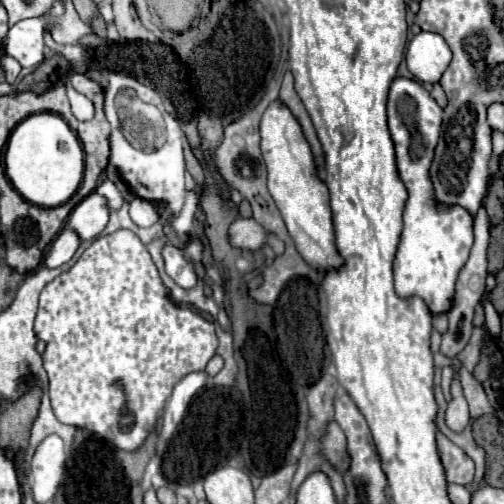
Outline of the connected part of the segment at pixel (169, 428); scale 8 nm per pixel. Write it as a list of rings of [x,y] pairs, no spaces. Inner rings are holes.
[[[194,372],[194,374],[184,376],[176,384],[176,388],[166,404],[164,420],[162,420],[162,428],[160,428],[160,438],[164,442],[168,442],[178,432],[178,426],[182,424],[184,414],[186,414],[192,398],[206,386],[206,382],[208,382],[206,372]]]

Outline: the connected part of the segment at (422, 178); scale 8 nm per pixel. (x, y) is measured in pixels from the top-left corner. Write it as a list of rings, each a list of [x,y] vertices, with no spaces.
[[[394,78],[388,94],[388,128],[396,148],[398,174],[410,194],[404,210],[404,230],[394,258],[394,288],[402,298],[420,296],[434,314],[450,310],[458,272],[468,260],[474,242],[470,214],[460,206],[436,206],[432,200],[428,168],[438,144],[440,124],[442,108],[430,92],[416,80]]]

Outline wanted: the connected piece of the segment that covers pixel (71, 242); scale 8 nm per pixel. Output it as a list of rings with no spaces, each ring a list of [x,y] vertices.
[[[64,226],[64,230],[50,244],[50,250],[48,250],[46,258],[44,258],[44,266],[58,268],[58,266],[70,262],[74,252],[78,250],[78,246],[80,246],[78,232],[74,232],[70,226]]]

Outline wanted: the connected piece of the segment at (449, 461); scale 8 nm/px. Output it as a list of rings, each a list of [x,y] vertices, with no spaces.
[[[438,434],[438,450],[440,450],[440,458],[442,458],[442,464],[444,464],[448,482],[470,486],[472,480],[474,480],[472,458],[462,448],[452,444],[444,434]]]

